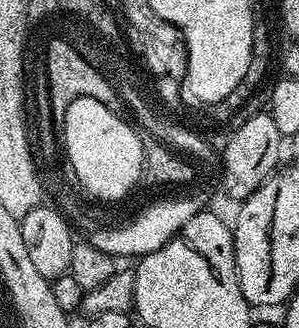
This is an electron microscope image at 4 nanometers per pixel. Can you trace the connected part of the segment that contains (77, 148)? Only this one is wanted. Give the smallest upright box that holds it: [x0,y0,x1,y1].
[66,98,144,202]

